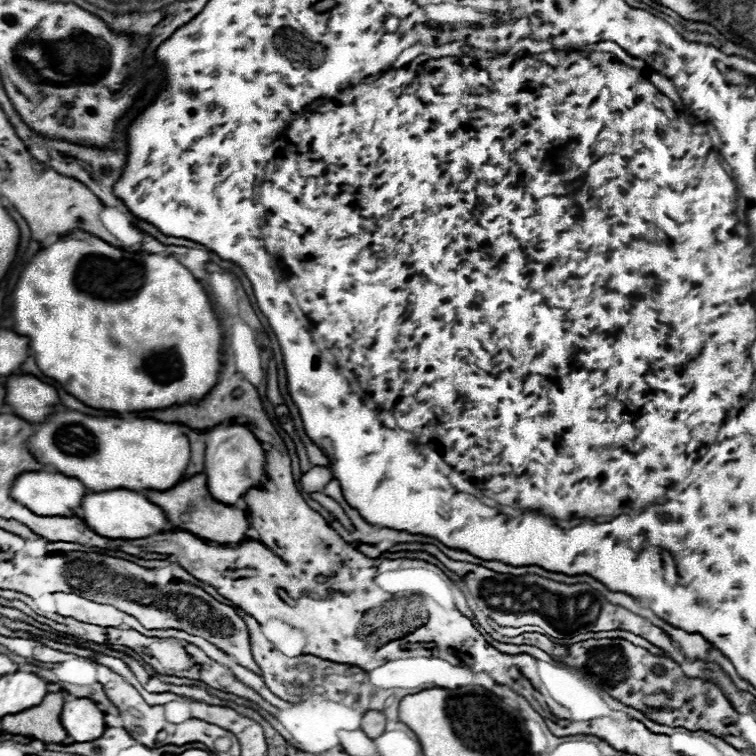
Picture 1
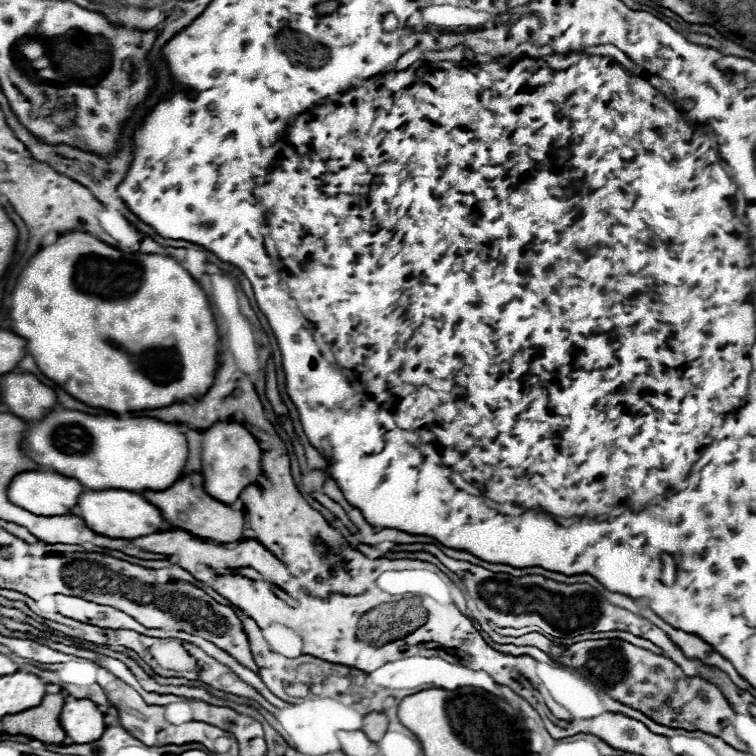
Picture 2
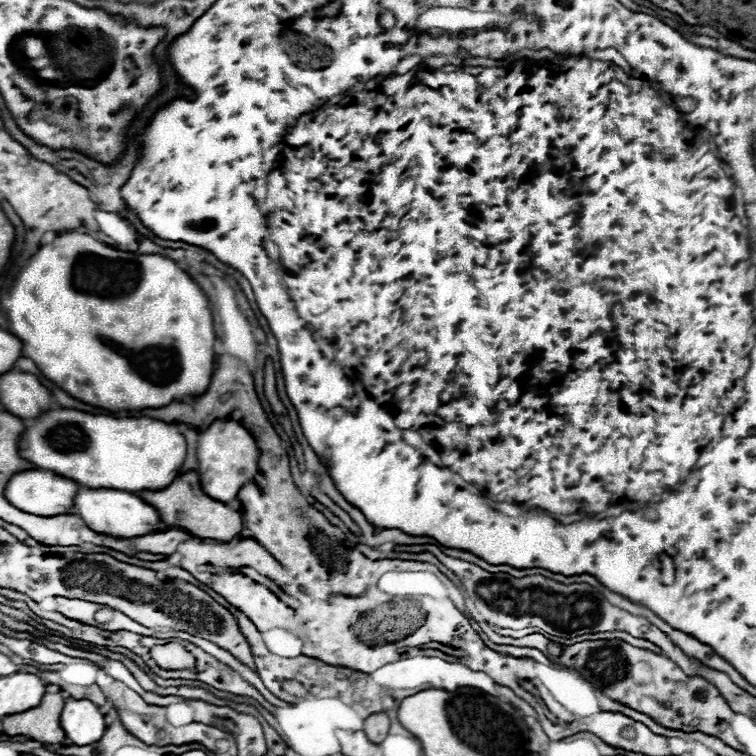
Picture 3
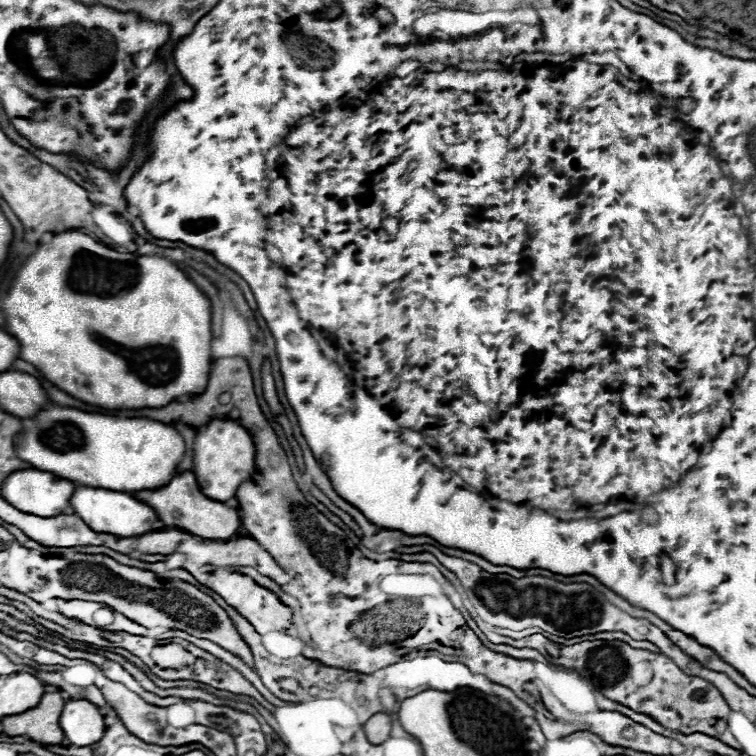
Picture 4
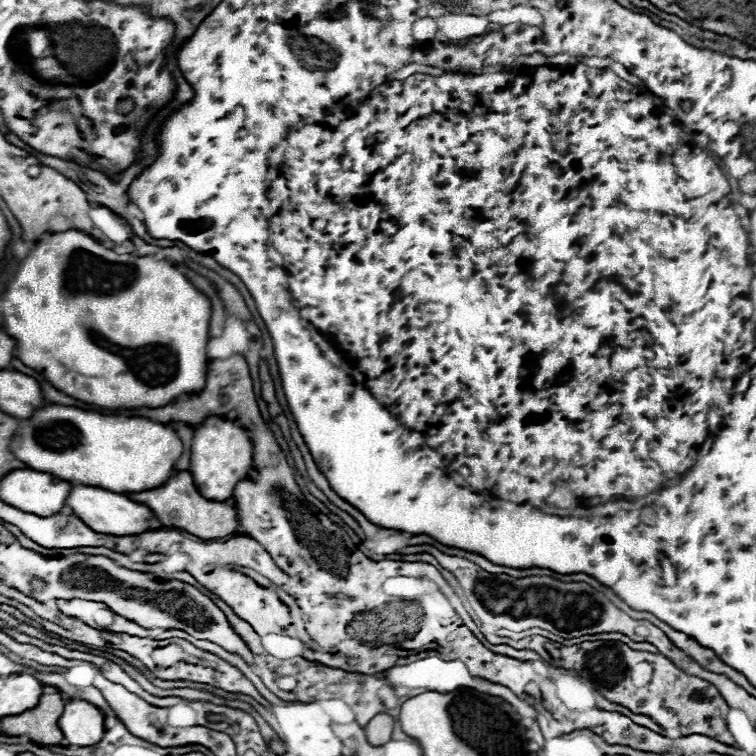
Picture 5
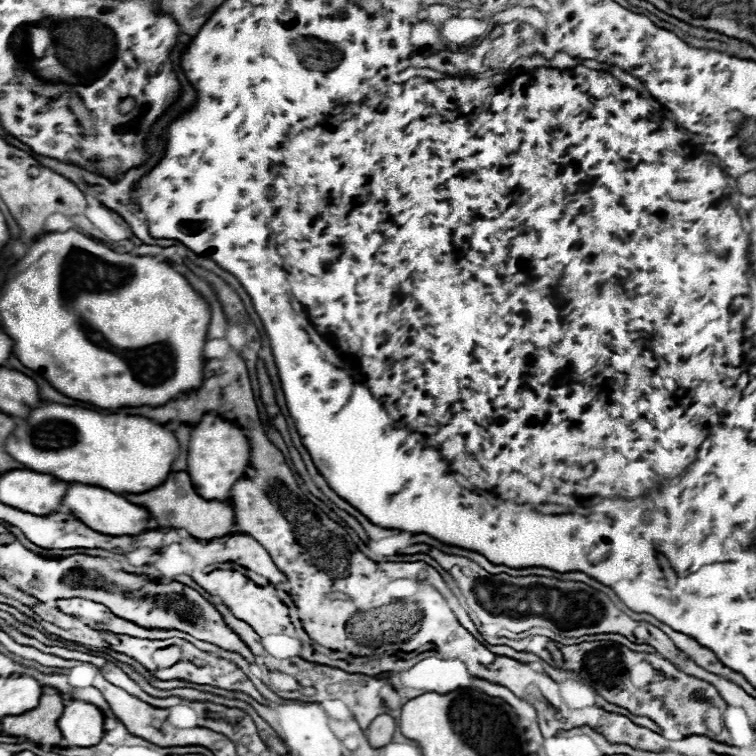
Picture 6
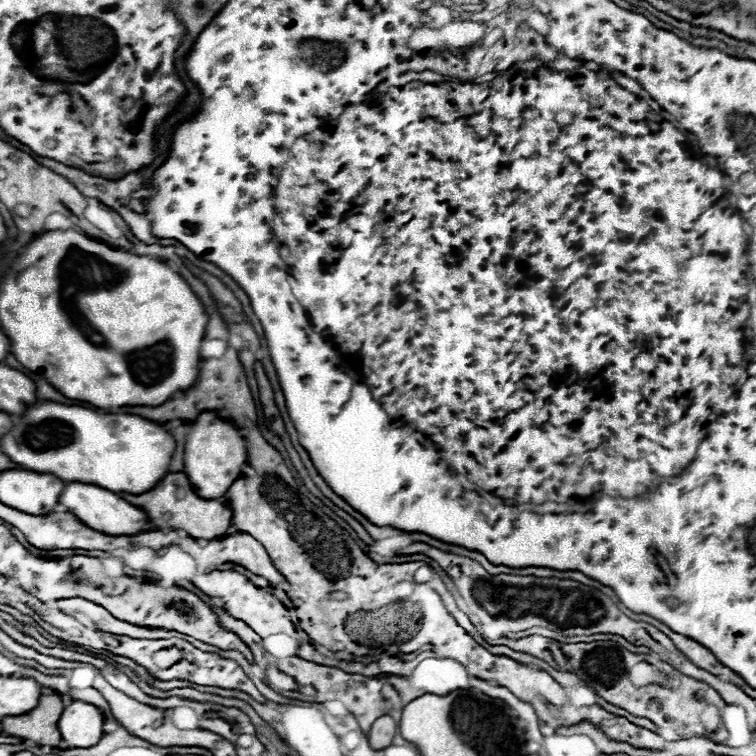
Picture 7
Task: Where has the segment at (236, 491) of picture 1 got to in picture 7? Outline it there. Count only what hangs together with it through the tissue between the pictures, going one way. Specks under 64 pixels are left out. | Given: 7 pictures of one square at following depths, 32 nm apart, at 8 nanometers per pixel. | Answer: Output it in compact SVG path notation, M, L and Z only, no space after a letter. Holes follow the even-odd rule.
M202 412L196 422L188 426L188 440L184 450L184 472L200 498L224 498L234 480L242 476L242 466L246 464L246 440L240 436L238 428L222 420L212 412Z

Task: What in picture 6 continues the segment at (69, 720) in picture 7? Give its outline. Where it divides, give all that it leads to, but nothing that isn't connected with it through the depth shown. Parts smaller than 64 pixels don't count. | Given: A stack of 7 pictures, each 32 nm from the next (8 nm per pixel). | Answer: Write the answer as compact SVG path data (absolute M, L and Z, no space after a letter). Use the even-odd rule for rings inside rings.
M72 700L62 712L58 728L68 746L94 746L104 736L104 714L94 704Z

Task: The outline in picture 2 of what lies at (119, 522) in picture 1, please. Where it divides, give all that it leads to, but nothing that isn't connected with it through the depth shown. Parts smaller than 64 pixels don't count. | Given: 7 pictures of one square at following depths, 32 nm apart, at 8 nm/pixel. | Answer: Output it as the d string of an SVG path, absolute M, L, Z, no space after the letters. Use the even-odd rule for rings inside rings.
M84 490L78 500L78 508L88 528L100 532L102 536L120 536L130 540L154 532L164 532L168 528L166 520L162 518L162 512L154 504L144 500L142 494L128 490Z

